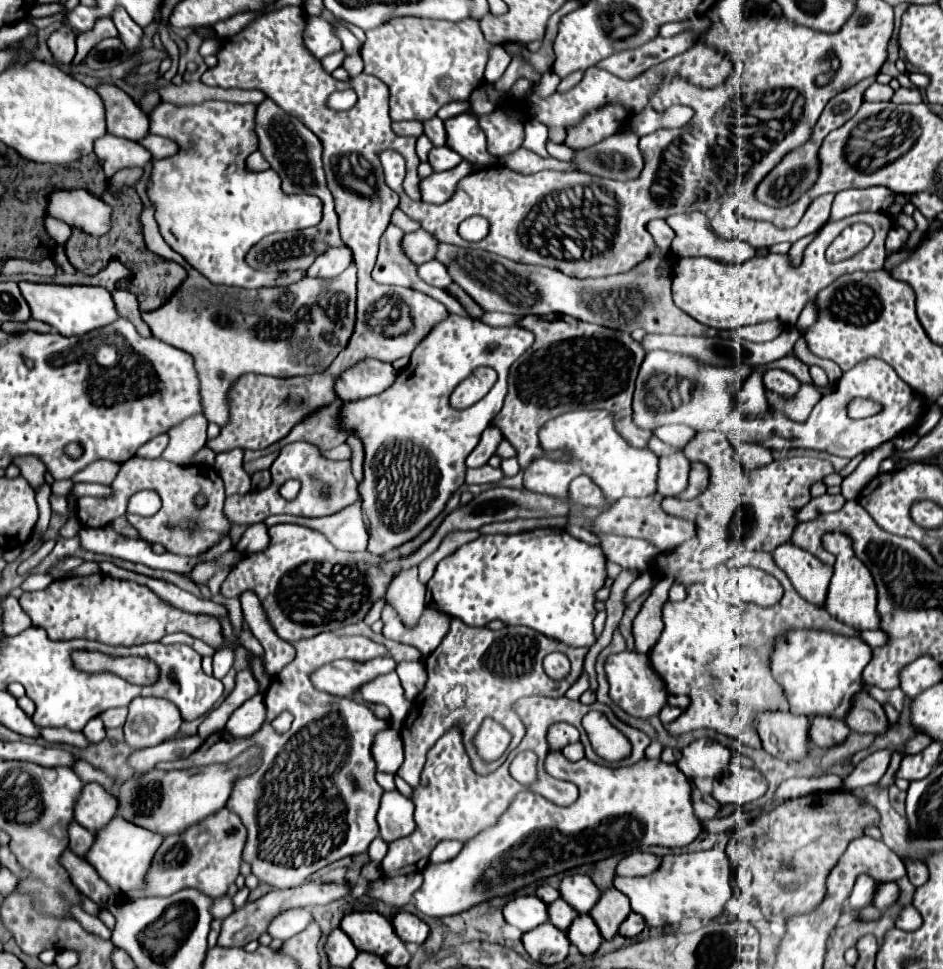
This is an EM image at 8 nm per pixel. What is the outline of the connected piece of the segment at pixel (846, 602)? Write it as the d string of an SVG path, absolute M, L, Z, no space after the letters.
M827 532L821 542L825 544L825 550L835 554L835 558L837 558L835 572L833 572L823 608L833 618L837 618L839 622L843 622L855 630L877 630L881 624L879 612L877 612L877 586L875 586L875 580L873 580L869 568L865 568L865 564L861 560L857 560L857 556L853 552L853 542L843 532Z

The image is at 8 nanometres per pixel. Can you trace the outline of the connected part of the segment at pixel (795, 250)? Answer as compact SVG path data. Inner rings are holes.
M813 232L813 234L809 234L809 236L805 236L805 238L801 238L801 240L797 240L793 246L791 246L791 250L789 250L789 256L791 256L791 264L793 266L799 266L799 258L803 256L803 250L805 250L805 246L813 240L817 236L817 232Z

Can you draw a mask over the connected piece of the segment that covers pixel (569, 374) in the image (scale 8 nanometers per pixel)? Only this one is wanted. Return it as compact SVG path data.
M545 314L545 316L525 316L521 318L519 326L529 328L535 334L535 344L513 364L509 372L509 392L505 398L505 404L501 412L493 418L493 424L497 424L503 432L503 438L513 444L517 450L517 460L521 468L525 470L535 458L543 456L541 444L539 444L539 430L545 422L551 418L571 412L571 410L591 410L591 408L605 408L615 414L615 422L619 428L625 430L625 440L635 448L647 448L647 442L651 438L651 432L645 428L639 428L633 422L633 390L635 390L635 378L639 372L639 366L645 358L645 350L639 342L631 338L627 332L603 328L597 324L581 322L571 316L563 314Z

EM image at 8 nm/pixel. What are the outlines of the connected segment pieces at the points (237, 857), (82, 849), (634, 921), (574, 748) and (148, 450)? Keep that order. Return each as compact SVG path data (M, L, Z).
M223 808L185 832L167 836L153 858L153 866L147 874L147 888L143 892L129 892L127 898L135 900L141 896L171 896L183 888L197 888L213 898L225 896L227 888L235 884L239 876L245 840L247 830L241 818Z
M73 822L73 824L69 826L69 840L71 840L71 842L69 842L71 852L77 854L77 856L81 856L81 858L85 858L87 852L89 852L89 848L91 848L93 842L95 842L95 836L93 836L93 832L89 832L89 830L81 828L77 822Z
M631 912L631 914L629 914L629 918L621 924L619 934L623 934L625 938L635 938L635 936L639 936L645 928L647 928L645 918L641 918L641 916L637 916L635 912Z
M577 742L577 744L569 744L569 746L565 746L563 750L563 756L565 758L569 758L569 760L581 760L581 758L585 758L585 754L583 754L583 746L581 746L581 742Z
M161 434L159 438L153 438L153 440L147 442L145 446L141 446L141 448L137 450L137 454L139 454L139 456L145 456L145 458L159 458L161 452L167 448L167 444L169 444L169 436L167 436L167 434Z

